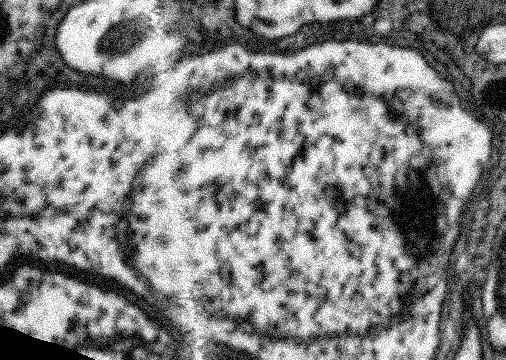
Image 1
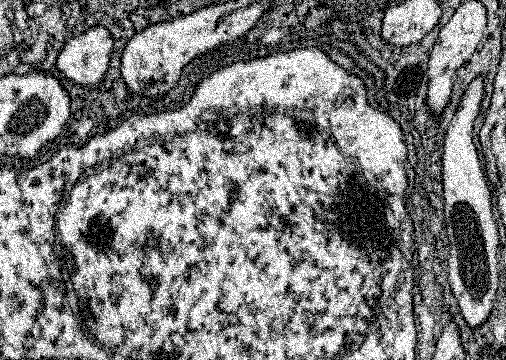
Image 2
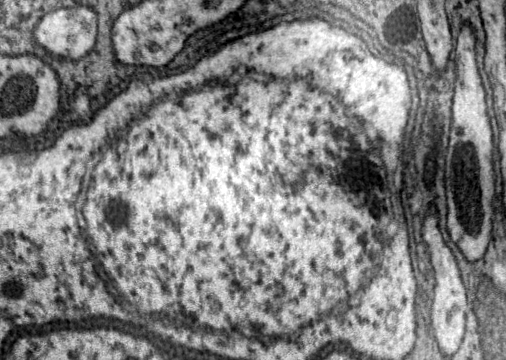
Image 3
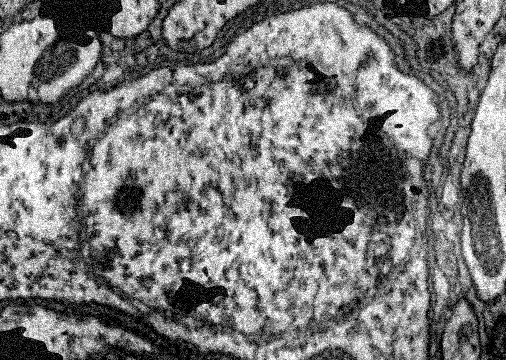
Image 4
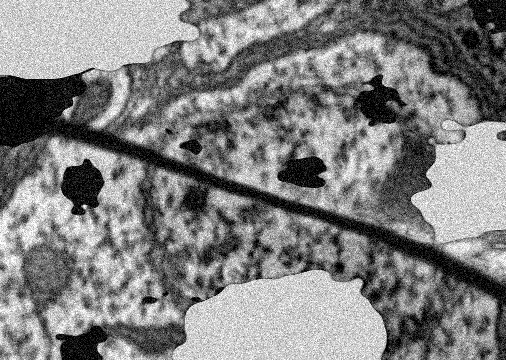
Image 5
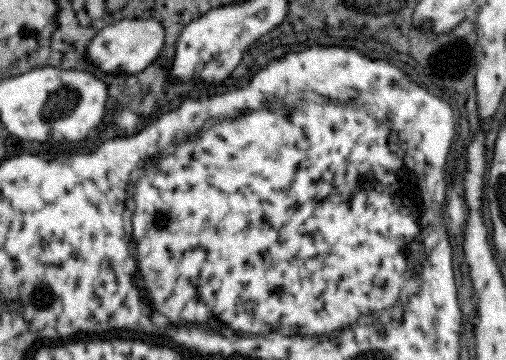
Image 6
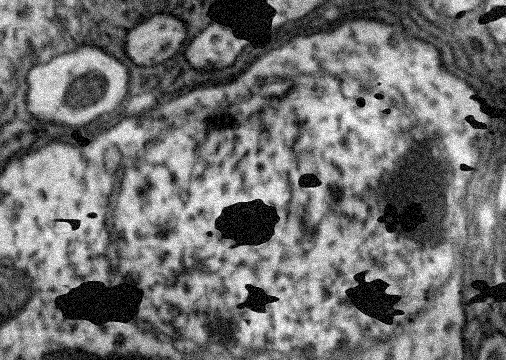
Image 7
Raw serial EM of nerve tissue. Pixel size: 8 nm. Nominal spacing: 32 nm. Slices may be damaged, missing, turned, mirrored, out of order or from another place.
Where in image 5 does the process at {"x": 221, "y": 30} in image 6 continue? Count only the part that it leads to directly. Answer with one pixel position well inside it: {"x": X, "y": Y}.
{"x": 208, "y": 49}

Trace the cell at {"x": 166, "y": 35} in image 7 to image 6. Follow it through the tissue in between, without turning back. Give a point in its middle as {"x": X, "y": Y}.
{"x": 128, "y": 47}

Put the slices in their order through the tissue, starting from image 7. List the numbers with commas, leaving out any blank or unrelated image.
7, 5, 4, 2, 1, 3, 6

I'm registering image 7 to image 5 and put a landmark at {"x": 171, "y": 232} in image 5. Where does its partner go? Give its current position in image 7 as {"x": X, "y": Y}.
{"x": 138, "y": 260}

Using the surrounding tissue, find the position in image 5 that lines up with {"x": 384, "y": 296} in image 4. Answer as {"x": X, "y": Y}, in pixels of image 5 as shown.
{"x": 453, "y": 304}

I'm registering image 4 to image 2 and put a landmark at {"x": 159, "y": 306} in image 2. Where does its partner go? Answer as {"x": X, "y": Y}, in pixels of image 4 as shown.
{"x": 184, "y": 261}

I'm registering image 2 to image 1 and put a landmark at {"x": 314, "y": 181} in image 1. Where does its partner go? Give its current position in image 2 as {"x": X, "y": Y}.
{"x": 256, "y": 215}

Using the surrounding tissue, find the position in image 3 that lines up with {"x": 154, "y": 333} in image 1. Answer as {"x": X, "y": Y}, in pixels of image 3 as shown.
{"x": 146, "y": 355}

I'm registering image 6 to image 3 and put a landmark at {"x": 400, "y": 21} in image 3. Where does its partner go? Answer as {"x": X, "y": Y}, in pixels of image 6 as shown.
{"x": 453, "y": 55}

